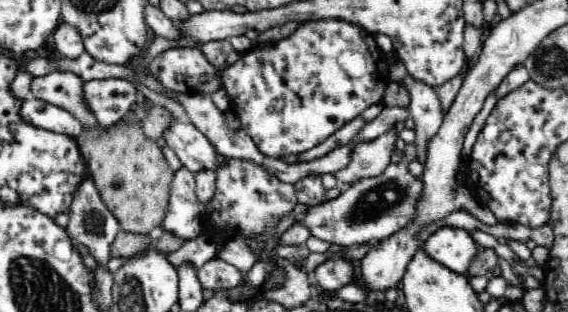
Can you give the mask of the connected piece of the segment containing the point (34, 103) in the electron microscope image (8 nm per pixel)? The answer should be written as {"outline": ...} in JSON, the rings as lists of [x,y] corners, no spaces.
{"outline":[[[35,97],[22,101],[19,115],[25,123],[57,134],[77,137],[82,130],[81,122],[71,112]]]}

